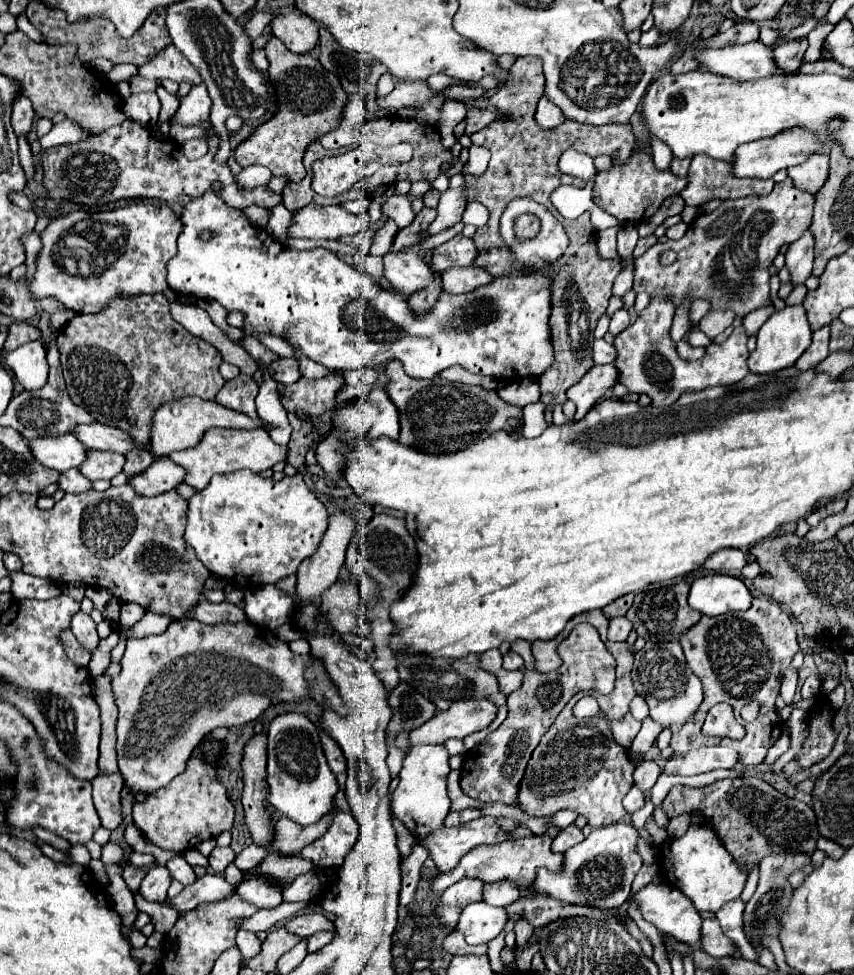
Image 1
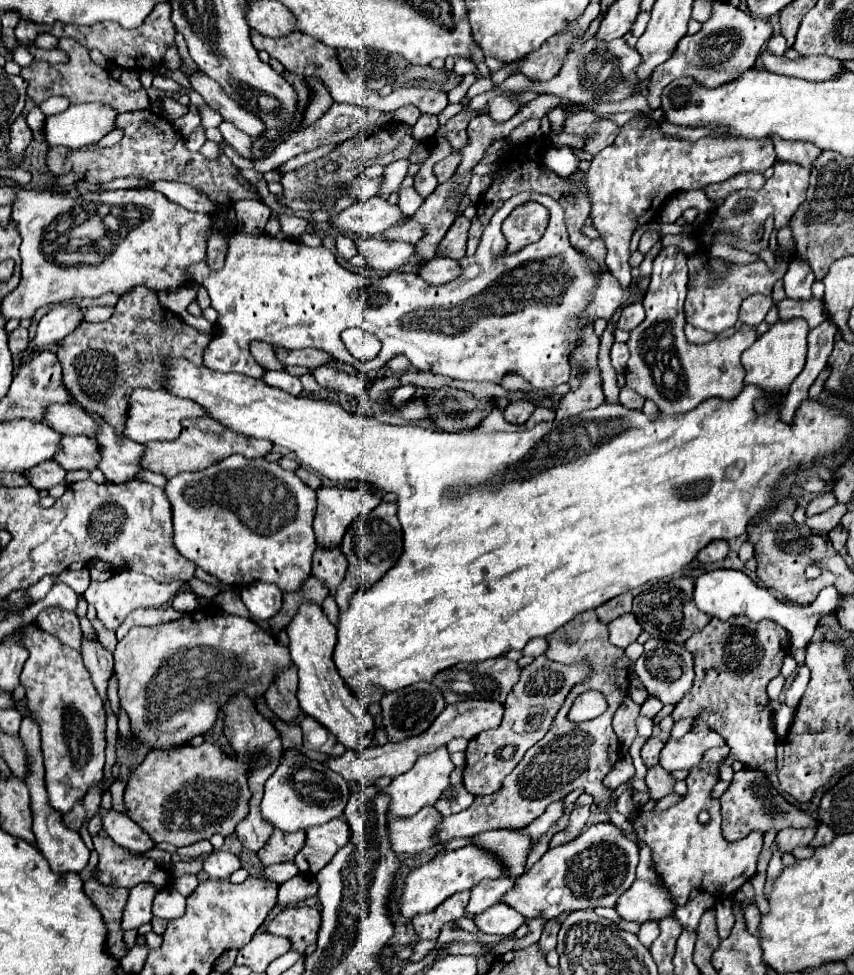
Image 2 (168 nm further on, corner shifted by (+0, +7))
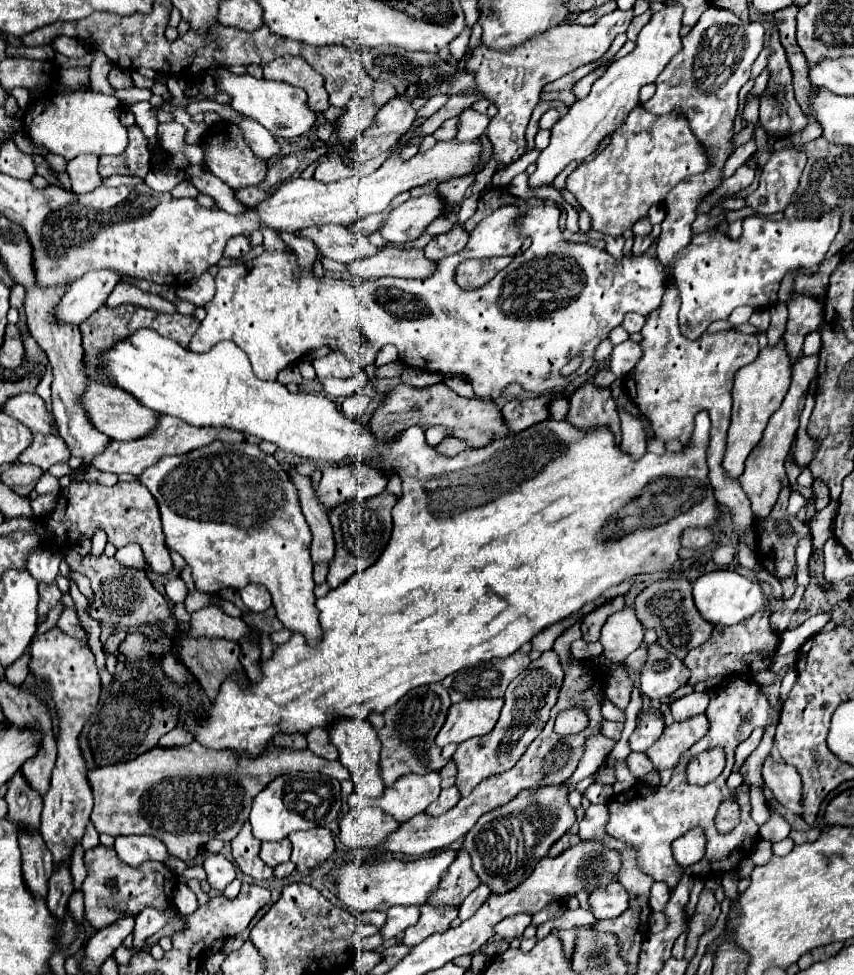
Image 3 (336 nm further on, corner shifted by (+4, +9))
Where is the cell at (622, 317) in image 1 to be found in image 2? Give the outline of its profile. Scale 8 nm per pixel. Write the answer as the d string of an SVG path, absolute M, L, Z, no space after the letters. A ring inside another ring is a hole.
M640 302L638 304L632 304L632 306L628 306L628 308L622 310L620 320L618 320L618 330L632 330L642 320L644 320L644 306Z

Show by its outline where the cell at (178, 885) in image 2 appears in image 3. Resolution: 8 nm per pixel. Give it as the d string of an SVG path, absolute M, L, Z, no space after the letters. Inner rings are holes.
M178 884L174 890L174 906L180 910L180 914L190 914L198 908L198 900L194 892L186 884Z

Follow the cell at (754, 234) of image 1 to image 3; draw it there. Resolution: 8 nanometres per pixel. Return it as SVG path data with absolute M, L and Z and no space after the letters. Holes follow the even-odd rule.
M780 148L776 150L766 168L760 172L758 188L746 196L746 206L750 206L756 212L766 212L766 216L774 212L784 212L790 204L792 194L798 188L802 170L804 170L806 158L804 152Z

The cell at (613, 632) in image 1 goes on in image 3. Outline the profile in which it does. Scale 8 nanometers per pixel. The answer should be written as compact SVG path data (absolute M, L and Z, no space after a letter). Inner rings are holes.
M624 608L608 616L600 642L604 646L604 658L616 664L622 664L628 654L632 654L644 638L644 628L638 622L634 608Z

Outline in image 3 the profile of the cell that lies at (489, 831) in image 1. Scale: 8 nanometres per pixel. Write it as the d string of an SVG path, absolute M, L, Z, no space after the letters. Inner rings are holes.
M378 808L350 810L340 820L340 840L348 848L376 848L392 830L398 830L398 826L400 824L390 814Z

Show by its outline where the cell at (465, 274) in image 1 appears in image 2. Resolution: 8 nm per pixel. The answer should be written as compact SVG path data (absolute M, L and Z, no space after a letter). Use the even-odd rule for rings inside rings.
M434 256L428 264L418 264L414 268L414 272L424 278L428 284L432 286L442 286L450 280L454 280L460 274L460 266L456 260L452 258L442 258L442 256Z

